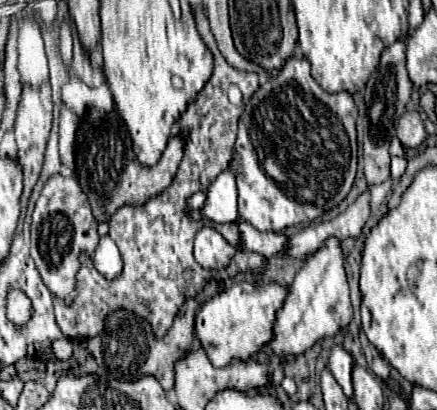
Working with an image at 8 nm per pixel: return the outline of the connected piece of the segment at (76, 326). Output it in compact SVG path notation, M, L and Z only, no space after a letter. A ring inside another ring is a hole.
M202 32L204 42L208 50L214 56L214 74L198 94L196 102L188 106L188 110L182 114L182 134L188 138L184 146L184 158L180 162L180 168L172 180L172 184L158 196L150 198L142 206L122 206L116 210L116 214L110 218L110 238L116 242L124 268L118 278L108 280L104 278L92 264L90 254L82 254L82 266L76 274L76 298L72 302L62 302L62 298L54 296L54 314L56 324L60 326L62 334L66 338L92 338L102 332L104 320L108 312L114 312L118 308L132 310L146 318L152 328L154 336L162 338L166 330L172 326L180 306L186 300L188 288L192 292L198 292L210 278L228 278L236 276L240 270L252 270L260 272L264 258L260 254L252 252L238 252L230 264L222 270L222 274L216 274L214 270L204 270L192 256L192 244L194 236L204 228L203 222L190 220L190 208L188 198L196 192L204 192L214 178L228 168L230 156L234 152L236 142L236 126L238 116L244 110L244 104L236 106L228 100L228 88L234 84L242 90L242 102L244 96L252 96L252 86L248 82L248 74L234 70L220 50L216 48L214 36L210 32ZM192 270L192 278L186 278L182 272Z

